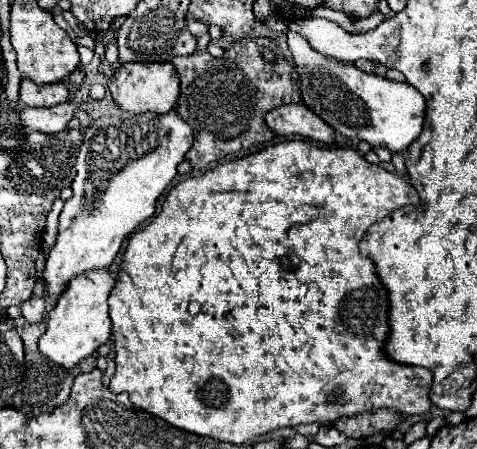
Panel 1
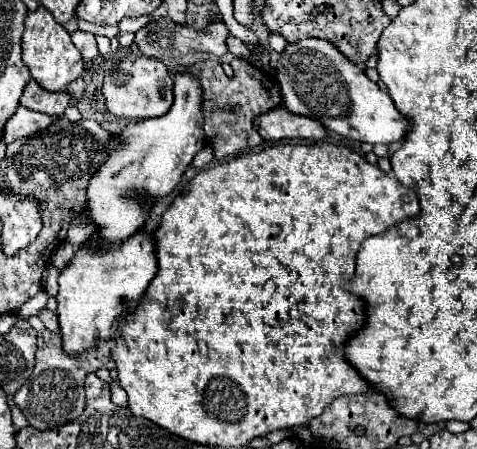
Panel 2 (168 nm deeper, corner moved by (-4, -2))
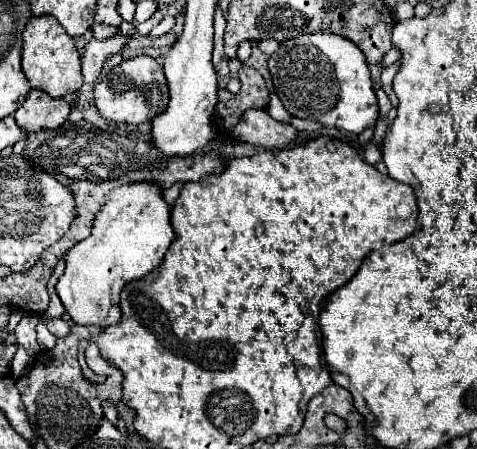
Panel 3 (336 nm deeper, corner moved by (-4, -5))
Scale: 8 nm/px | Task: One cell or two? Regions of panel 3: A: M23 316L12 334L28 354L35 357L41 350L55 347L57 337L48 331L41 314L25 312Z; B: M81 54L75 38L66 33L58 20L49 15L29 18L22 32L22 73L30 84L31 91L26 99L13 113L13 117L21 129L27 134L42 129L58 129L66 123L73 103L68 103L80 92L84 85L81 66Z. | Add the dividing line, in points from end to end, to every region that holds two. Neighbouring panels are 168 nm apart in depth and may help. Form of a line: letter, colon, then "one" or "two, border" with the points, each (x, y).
A: two, border (41, 318), (36, 326), (36, 341), (41, 349)
B: two, border (31, 89), (43, 90), (54, 97), (68, 97)

